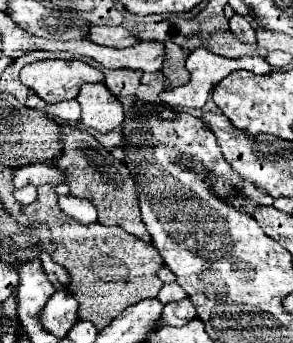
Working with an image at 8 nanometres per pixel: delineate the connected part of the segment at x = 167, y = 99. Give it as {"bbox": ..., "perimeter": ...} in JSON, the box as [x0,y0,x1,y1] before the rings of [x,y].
{"bbox":[160,50,272,110],"perimeter":[[[194,50],[188,60],[186,60],[186,70],[190,72],[190,82],[180,86],[180,88],[174,88],[174,90],[162,92],[160,99],[161,104],[166,106],[166,108],[176,108],[176,110],[182,110],[182,108],[202,108],[208,100],[208,94],[210,90],[222,80],[226,78],[226,74],[234,72],[234,70],[250,70],[252,74],[270,74],[272,72],[272,66],[258,54],[248,54],[248,56],[242,56],[242,58],[222,58],[222,56],[216,56],[208,50]]]}

